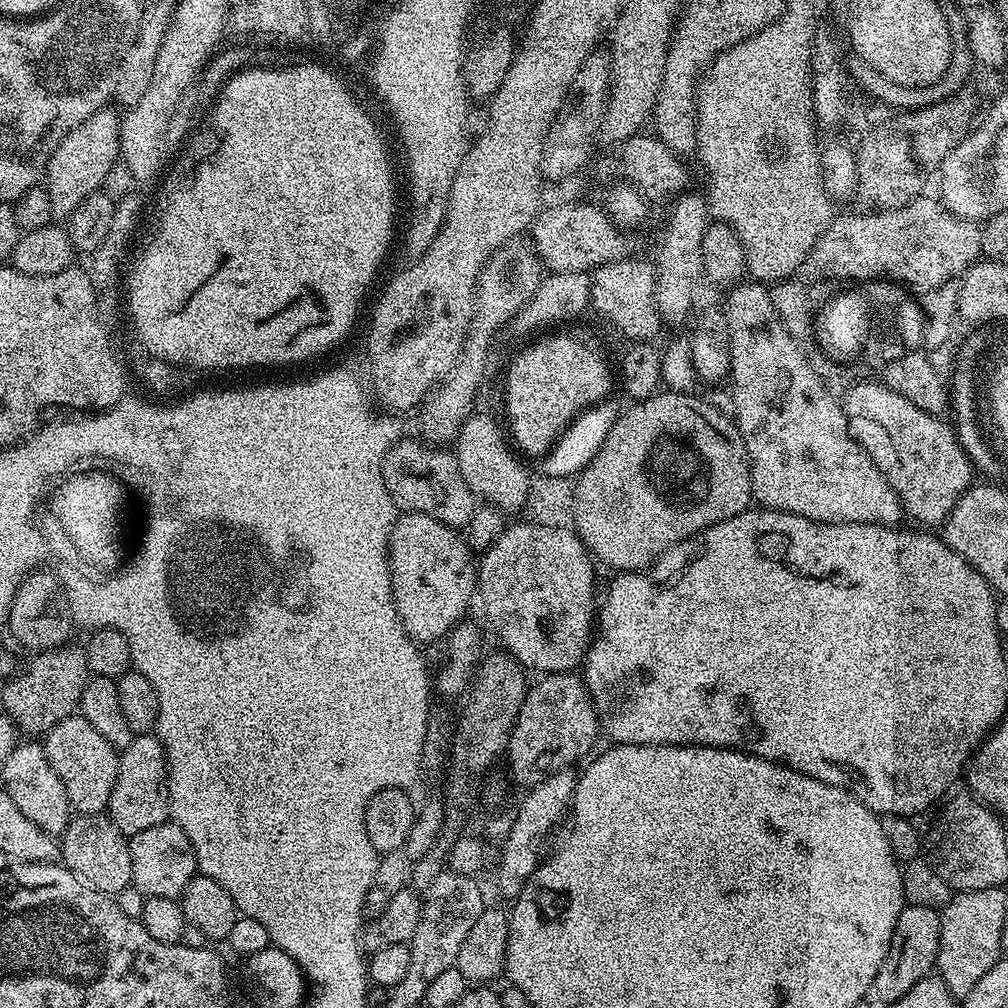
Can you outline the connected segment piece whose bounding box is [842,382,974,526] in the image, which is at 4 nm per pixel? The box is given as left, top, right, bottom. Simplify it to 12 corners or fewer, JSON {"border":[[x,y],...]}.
{"border":[[887,384],[842,397],[907,515],[943,525],[974,483],[951,423]]}

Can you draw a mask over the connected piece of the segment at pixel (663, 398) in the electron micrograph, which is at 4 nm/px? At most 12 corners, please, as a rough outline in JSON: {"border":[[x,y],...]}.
{"border":[[661,390],[575,477],[584,547],[617,573],[749,511],[740,432]]}

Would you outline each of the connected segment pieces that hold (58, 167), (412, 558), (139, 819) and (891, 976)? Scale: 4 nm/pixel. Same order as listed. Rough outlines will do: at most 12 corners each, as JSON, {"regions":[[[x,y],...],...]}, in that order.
{"regions":[[[105,106],[54,150],[44,171],[53,217],[101,191],[120,154]],[[406,512],[388,543],[392,601],[420,646],[478,592],[457,529]],[[135,735],[106,810],[119,832],[169,819],[163,739]],[[905,904],[872,983],[891,1006],[933,975],[940,912]]]}

